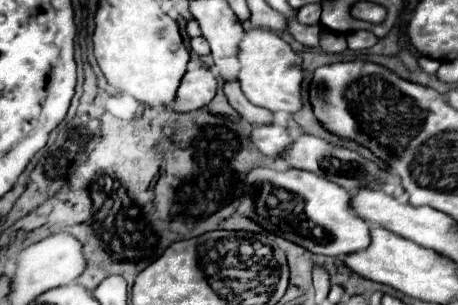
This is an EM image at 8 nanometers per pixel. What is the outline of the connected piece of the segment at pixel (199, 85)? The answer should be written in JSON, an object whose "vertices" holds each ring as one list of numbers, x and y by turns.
{"vertices":[[208,68,188,70,176,92,176,98,168,104,168,110,174,112,198,110,210,104,214,94,216,94,216,78]]}

